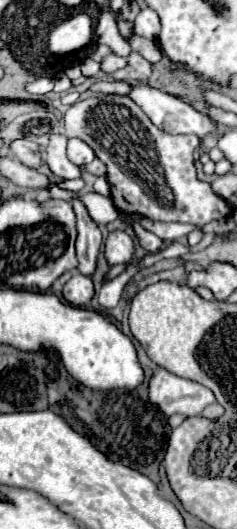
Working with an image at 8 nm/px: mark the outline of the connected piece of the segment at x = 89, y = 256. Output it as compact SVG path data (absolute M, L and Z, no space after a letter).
M72 198L70 204L72 204L72 208L76 212L76 220L78 220L78 240L76 240L76 256L80 262L78 270L84 276L92 276L96 270L98 254L100 254L102 234L100 234L96 222L90 218L86 206L78 198Z

